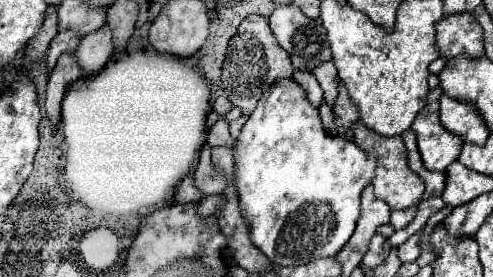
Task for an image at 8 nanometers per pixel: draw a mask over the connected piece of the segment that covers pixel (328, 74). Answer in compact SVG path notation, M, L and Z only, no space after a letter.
M332 61L324 63L322 67L318 67L314 71L322 91L324 91L324 101L328 107L334 107L334 101L338 97L338 73L336 73L336 67Z

